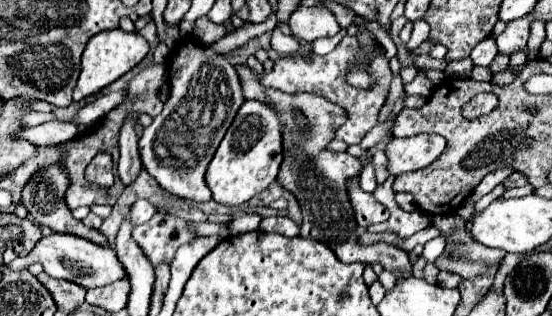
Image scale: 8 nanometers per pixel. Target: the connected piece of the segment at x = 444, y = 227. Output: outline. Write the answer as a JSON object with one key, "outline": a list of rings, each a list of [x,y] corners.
{"outline":[[[457,214],[434,216],[433,221],[441,235],[447,235],[445,252],[435,260],[439,270],[455,272],[463,278],[475,278],[505,256],[501,250],[479,246],[479,242],[467,234],[465,220]]]}

